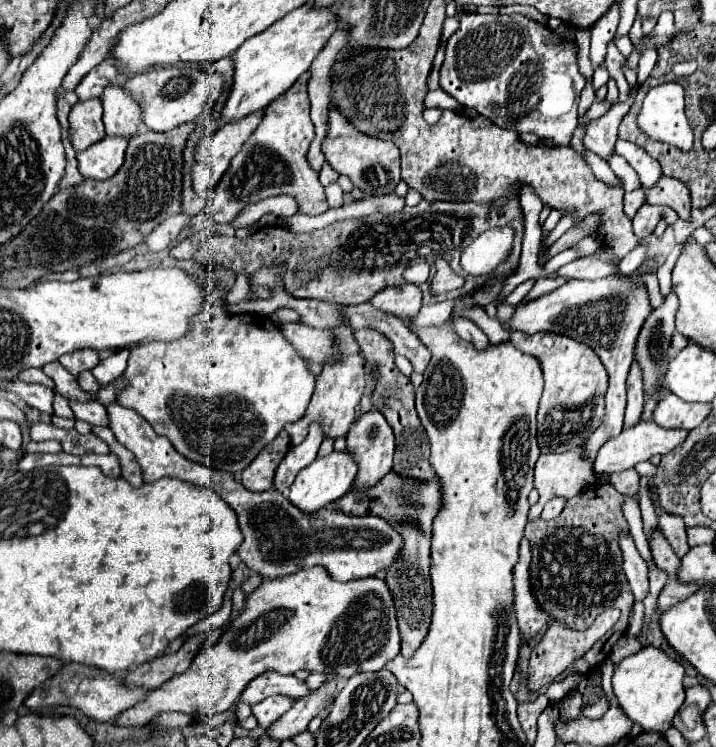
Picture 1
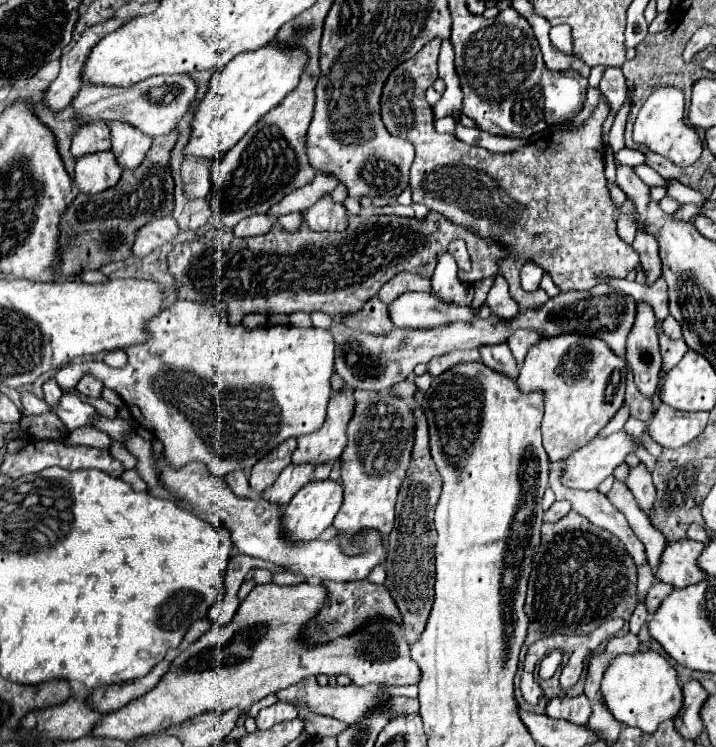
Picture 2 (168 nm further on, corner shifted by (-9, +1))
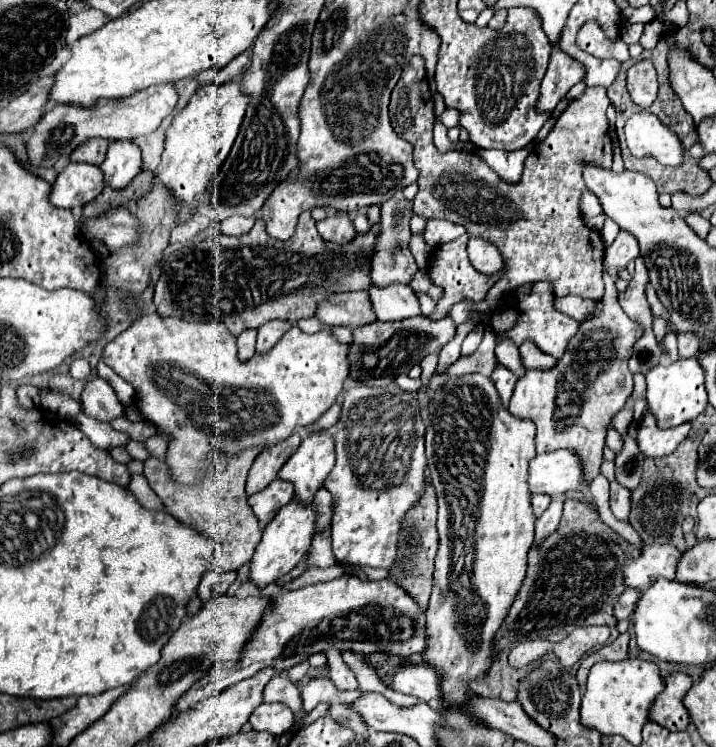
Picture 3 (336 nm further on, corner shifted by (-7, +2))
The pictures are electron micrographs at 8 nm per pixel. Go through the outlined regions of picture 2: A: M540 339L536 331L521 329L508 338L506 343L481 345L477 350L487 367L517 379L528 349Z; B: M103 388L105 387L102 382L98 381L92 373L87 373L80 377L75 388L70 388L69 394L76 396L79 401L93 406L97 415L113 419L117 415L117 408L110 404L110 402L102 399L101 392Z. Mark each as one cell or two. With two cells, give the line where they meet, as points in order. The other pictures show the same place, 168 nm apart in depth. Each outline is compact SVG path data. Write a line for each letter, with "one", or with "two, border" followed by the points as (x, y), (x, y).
A: two, border (504, 343), (509, 347), (519, 367)
B: two, border (75, 386), (79, 391), (90, 397), (100, 397)

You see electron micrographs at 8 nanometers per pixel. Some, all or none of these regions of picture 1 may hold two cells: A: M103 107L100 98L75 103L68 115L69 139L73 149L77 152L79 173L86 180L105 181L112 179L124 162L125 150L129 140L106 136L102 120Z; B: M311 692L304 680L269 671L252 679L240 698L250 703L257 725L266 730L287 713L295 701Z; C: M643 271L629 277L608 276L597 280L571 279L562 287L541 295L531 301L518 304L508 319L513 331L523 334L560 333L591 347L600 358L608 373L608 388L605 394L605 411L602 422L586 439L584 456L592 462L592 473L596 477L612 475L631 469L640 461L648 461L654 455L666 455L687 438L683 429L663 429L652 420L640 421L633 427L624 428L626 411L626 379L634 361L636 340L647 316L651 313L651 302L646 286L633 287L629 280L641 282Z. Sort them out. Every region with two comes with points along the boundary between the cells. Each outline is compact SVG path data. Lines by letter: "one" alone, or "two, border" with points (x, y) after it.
A: two, border (105, 135), (91, 144), (77, 153)
B: two, border (294, 701), (285, 694), (273, 694), (251, 705)
C: two, border (624, 428), (609, 438), (596, 451), (592, 461)

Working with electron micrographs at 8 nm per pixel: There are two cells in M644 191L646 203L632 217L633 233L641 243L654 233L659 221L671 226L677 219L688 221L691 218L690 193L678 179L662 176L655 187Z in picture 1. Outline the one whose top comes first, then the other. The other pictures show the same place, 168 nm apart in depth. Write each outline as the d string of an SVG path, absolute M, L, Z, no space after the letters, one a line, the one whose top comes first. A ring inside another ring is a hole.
M662 176L655 187L644 189L646 203L667 206L677 212L678 219L688 221L691 218L692 201L684 183L678 179Z
M645 203L632 217L632 229L634 235L643 243L646 237L654 233L659 221L663 220L667 225L673 225L678 219L677 212L671 207L657 206Z

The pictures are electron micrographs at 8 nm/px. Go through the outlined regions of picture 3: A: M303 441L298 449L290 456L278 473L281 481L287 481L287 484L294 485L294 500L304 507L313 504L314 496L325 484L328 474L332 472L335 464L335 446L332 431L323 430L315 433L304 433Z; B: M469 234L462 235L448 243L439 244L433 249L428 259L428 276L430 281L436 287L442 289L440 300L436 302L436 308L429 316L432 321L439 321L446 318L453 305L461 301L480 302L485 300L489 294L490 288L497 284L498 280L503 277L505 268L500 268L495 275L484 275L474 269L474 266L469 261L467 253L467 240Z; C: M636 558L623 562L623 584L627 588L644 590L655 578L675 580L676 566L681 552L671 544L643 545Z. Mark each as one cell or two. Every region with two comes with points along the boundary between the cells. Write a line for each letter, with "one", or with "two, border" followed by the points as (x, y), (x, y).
A: one
B: one
C: one

